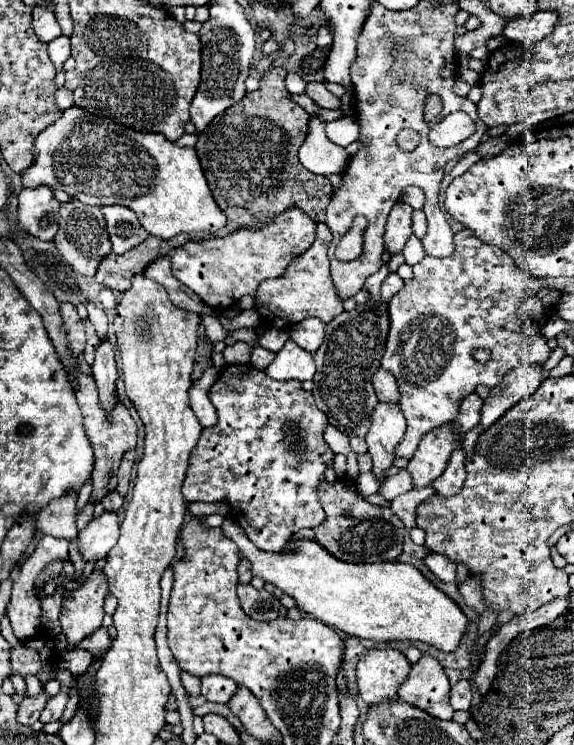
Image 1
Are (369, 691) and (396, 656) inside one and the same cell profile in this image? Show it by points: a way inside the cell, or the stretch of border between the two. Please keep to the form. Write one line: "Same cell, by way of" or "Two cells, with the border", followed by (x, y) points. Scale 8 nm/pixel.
Same cell, by way of (380, 669)

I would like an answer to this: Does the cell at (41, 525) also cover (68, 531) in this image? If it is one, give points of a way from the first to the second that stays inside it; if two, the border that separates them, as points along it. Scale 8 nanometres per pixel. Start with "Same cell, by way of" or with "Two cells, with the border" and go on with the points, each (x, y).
Same cell, by way of (55, 525)

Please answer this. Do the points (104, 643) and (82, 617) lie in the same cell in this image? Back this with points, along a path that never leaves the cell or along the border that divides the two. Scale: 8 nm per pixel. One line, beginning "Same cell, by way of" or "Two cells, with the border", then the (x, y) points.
Two cells, with the border (69, 645), (79, 645), (79, 643), (82, 640), (85, 640), (90, 634), (93, 634), (96, 630), (99, 630), (103, 626)

